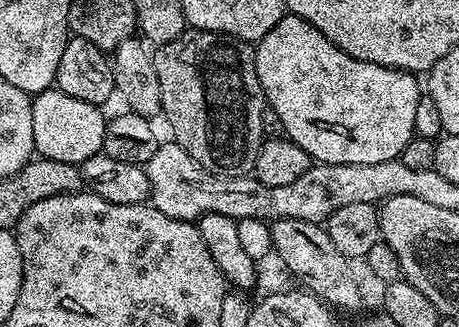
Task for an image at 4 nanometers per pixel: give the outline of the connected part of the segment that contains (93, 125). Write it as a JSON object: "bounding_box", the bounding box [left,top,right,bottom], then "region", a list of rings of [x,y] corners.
{"bounding_box":[32,89,107,165],"region":[[[56,89],[40,91],[32,96],[32,101],[33,149],[40,158],[79,165],[102,154],[107,115],[101,112],[104,110],[98,104],[79,101],[79,97],[67,97],[67,93]]]}

